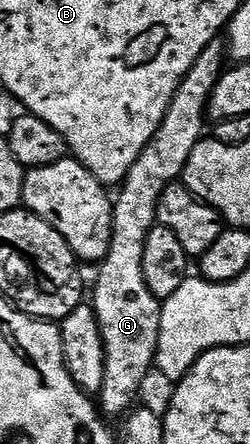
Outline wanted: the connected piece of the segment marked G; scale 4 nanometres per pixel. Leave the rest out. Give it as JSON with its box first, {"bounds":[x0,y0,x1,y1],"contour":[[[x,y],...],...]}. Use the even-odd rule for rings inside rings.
{"bounds":[89,37,225,421],"contour":[[[217,37],[209,45],[205,45],[201,57],[193,61],[189,73],[185,73],[185,77],[177,85],[177,93],[173,93],[173,101],[169,101],[169,109],[157,133],[153,133],[149,145],[141,149],[141,157],[133,161],[129,173],[123,178],[118,188],[119,196],[116,194],[113,199],[113,233],[109,253],[103,258],[103,262],[98,264],[99,276],[95,279],[95,292],[92,295],[90,292],[89,295],[89,306],[95,310],[97,325],[101,331],[101,341],[105,347],[105,381],[97,396],[97,406],[100,412],[111,421],[115,421],[118,415],[126,416],[136,406],[135,398],[138,397],[139,390],[142,389],[143,382],[147,379],[147,374],[152,374],[155,366],[157,341],[161,329],[161,301],[153,293],[149,293],[149,285],[145,285],[145,273],[143,272],[145,237],[149,237],[149,233],[157,225],[155,214],[161,193],[169,184],[176,182],[182,176],[193,149],[197,149],[197,145],[205,138],[203,126],[206,125],[207,119],[209,120],[211,94],[225,70],[223,55],[225,59],[225,43],[222,38]]]}

